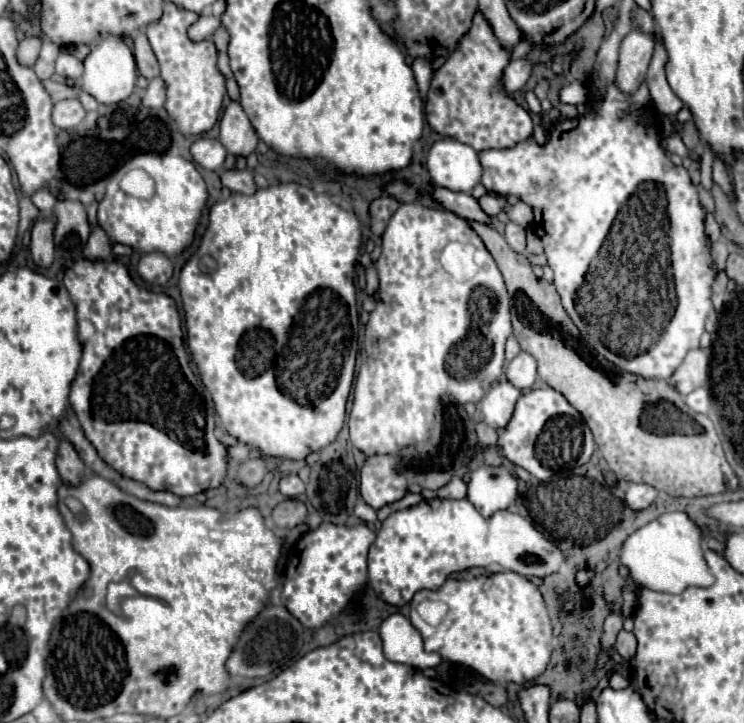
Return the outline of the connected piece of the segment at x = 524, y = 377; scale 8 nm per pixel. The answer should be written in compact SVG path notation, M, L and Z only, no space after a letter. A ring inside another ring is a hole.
M520 351L506 367L506 377L518 389L530 389L536 381L536 359L530 353Z

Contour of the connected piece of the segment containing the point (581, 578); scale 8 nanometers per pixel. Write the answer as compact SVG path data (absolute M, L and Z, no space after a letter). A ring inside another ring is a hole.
M590 567L576 571L576 585L578 585L578 589L584 591L588 585L592 585L592 581L594 581L594 571Z

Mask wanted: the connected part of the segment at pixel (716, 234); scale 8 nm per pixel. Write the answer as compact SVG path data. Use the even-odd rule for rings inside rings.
M710 213L706 214L705 231L711 242L715 242L722 235L720 225L715 221L714 216Z

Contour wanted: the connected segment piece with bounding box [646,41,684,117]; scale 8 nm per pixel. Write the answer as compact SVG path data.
M656 41L656 49L654 49L654 57L650 61L648 73L646 73L646 81L650 87L650 97L652 103L656 105L656 109L662 115L674 117L678 115L678 111L684 107L682 99L670 89L668 81L666 81L666 63L668 63L668 53L662 47L662 43Z

